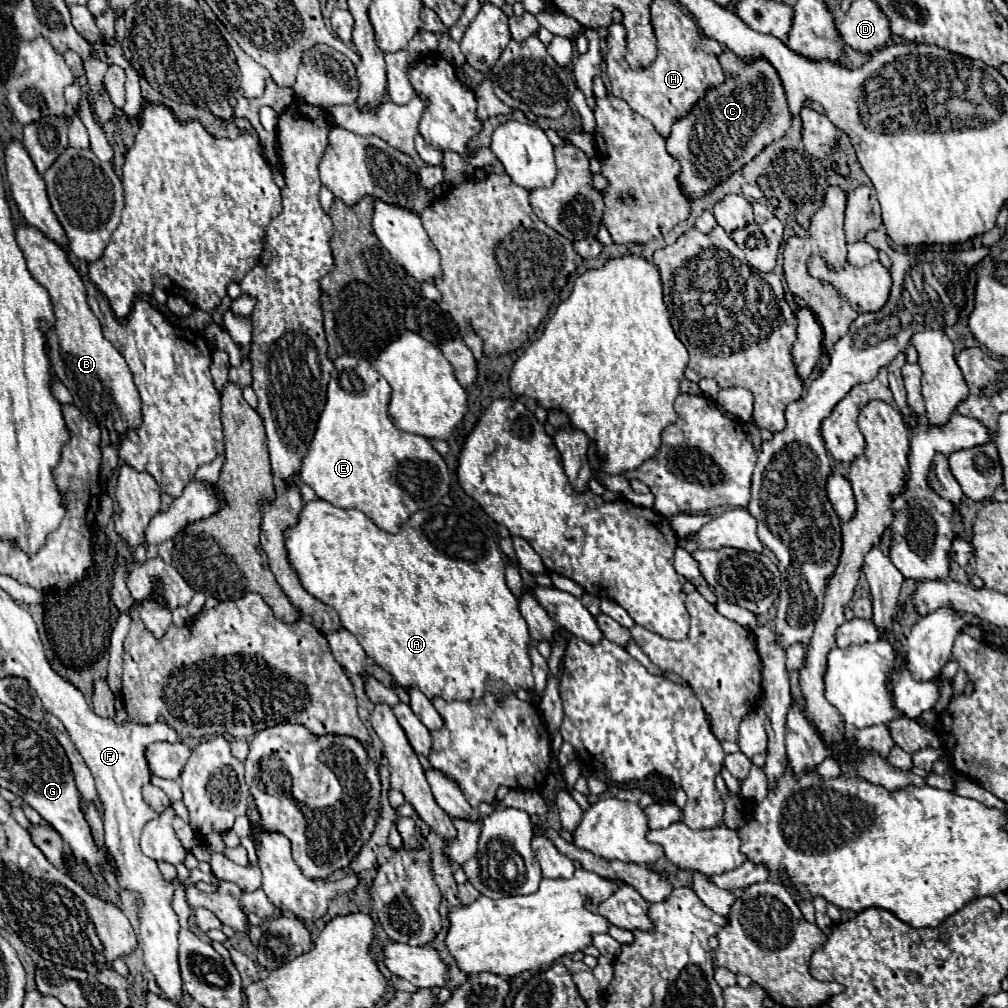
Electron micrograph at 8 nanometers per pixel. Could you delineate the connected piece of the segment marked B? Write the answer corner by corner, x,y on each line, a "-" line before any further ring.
31,224
15,226
17,244
25,252
25,260
33,278
49,292
55,324
47,330
47,354
53,366
55,376
67,386
73,396
73,404
81,410
81,414
93,422
103,424
105,428
117,430
121,436
127,428
135,428
141,424
141,400
139,392
133,384
133,374
129,372
127,362
119,354
119,350
103,336
101,324
95,314
87,306
87,294
83,280
73,268
67,250
47,238
41,230

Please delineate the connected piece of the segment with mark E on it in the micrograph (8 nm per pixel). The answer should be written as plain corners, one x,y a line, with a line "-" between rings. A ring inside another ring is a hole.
339,356
333,360
333,372
327,386
327,402
317,420
313,440
301,462
301,480
309,484
315,494
331,502
337,508
357,508
365,512
385,532
397,532
399,526
417,510
431,508
441,502
449,492
449,472
437,450
429,444
425,436
417,436
399,430
389,414
387,404
391,396
389,382
371,368
367,360
355,356

